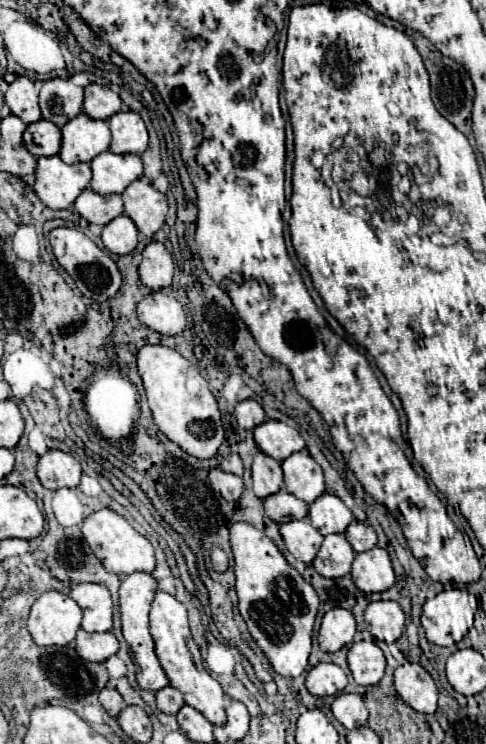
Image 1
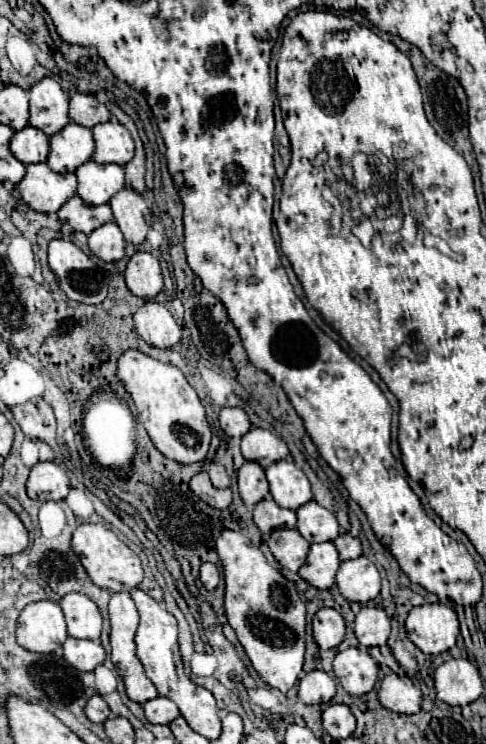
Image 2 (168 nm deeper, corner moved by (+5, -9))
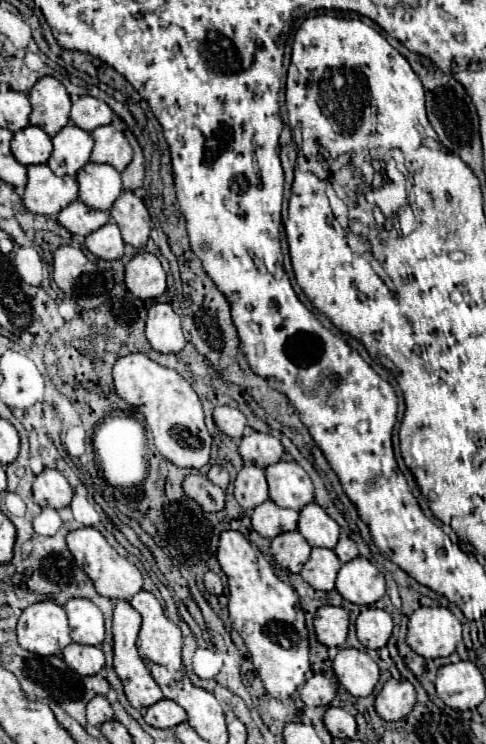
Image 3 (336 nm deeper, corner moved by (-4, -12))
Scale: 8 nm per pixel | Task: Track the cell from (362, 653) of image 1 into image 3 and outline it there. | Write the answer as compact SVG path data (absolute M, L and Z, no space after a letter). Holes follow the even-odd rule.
M344 648L334 658L334 672L338 682L358 698L370 696L380 678L378 664L362 650Z

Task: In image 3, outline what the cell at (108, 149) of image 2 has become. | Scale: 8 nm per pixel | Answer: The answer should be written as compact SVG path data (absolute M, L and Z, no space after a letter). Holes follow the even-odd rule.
M100 126L92 132L94 136L94 150L92 150L92 162L102 162L114 166L118 172L122 172L132 162L132 146L126 140L124 132L116 130L114 126Z

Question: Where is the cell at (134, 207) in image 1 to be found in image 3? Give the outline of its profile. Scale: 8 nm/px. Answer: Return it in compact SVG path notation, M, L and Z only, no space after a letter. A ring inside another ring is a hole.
M122 192L122 196L110 208L110 216L120 226L126 244L142 248L148 242L152 220L146 204L134 192Z

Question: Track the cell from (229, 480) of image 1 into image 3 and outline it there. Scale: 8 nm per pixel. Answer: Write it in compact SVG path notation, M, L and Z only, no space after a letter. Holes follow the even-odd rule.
M190 474L184 478L184 492L194 498L204 512L220 512L226 508L226 492L216 484L210 484L206 476Z

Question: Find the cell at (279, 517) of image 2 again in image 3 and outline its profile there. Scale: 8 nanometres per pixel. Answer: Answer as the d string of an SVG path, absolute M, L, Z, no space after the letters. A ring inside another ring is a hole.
M272 500L262 502L254 514L252 514L252 526L258 534L266 538L274 538L282 532L290 532L298 528L298 512L296 510L286 510L274 504Z

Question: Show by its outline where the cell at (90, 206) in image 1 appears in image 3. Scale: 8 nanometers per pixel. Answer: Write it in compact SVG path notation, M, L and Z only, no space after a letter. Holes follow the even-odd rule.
M80 200L72 202L58 214L58 222L64 228L68 228L72 234L80 234L80 236L90 236L92 232L102 228L108 222L108 218L110 218L108 212L88 208Z

